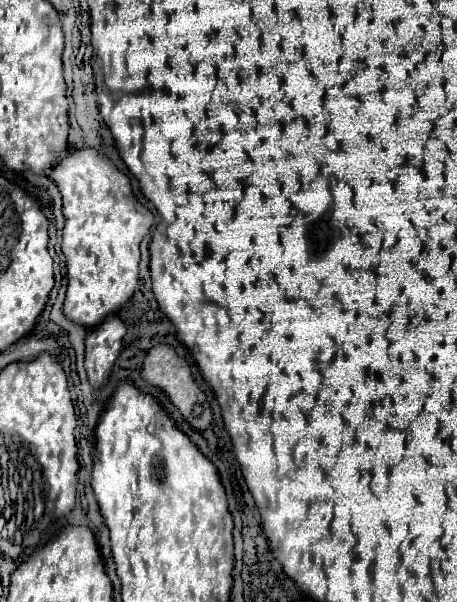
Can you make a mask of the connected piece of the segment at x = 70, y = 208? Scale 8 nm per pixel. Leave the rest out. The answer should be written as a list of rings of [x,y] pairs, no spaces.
[[[81,147],[71,149],[51,171],[49,175],[63,197],[63,215],[65,215],[65,229],[63,229],[63,255],[67,259],[67,297],[63,305],[63,313],[85,327],[97,327],[107,313],[115,313],[135,291],[137,287],[137,273],[139,273],[139,245],[149,227],[153,225],[153,213],[143,207],[131,193],[129,177],[119,171],[109,157],[99,153],[95,147]]]

